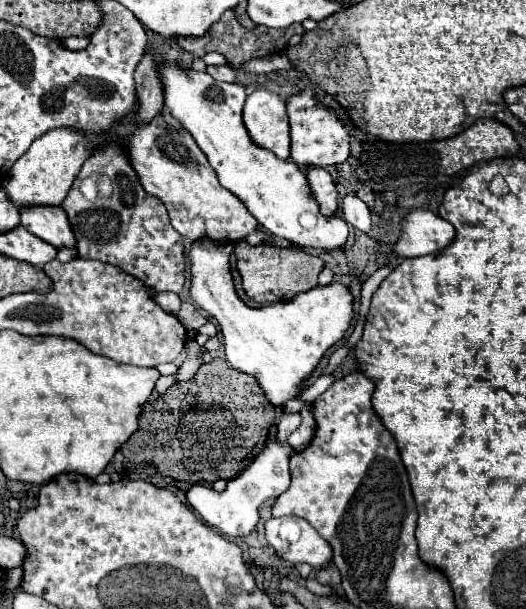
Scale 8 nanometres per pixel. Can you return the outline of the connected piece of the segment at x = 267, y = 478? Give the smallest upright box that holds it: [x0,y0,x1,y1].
[187,414,299,538]

